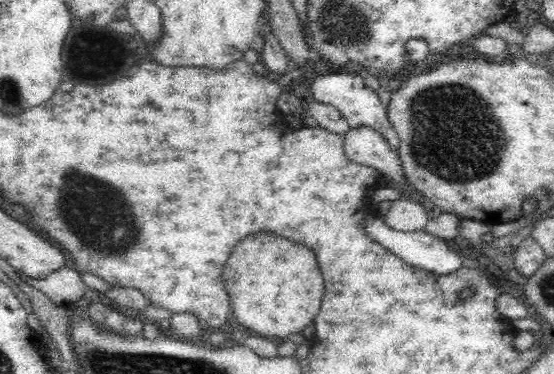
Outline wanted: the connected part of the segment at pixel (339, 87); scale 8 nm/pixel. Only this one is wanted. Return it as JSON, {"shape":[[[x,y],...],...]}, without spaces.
{"shape":[[[331,72],[325,75],[319,75],[314,78],[311,85],[312,94],[307,99],[312,99],[323,104],[331,105],[336,108],[349,124],[351,129],[370,128],[374,129],[380,135],[384,136],[384,140],[392,149],[398,149],[400,138],[396,135],[393,126],[388,121],[387,111],[384,104],[380,102],[378,94],[372,90],[360,76],[354,73],[338,73]]]}

